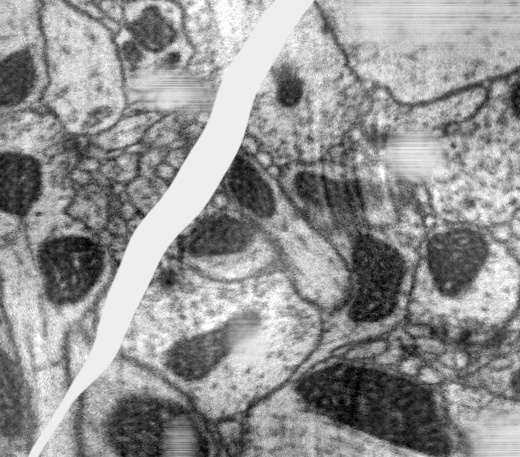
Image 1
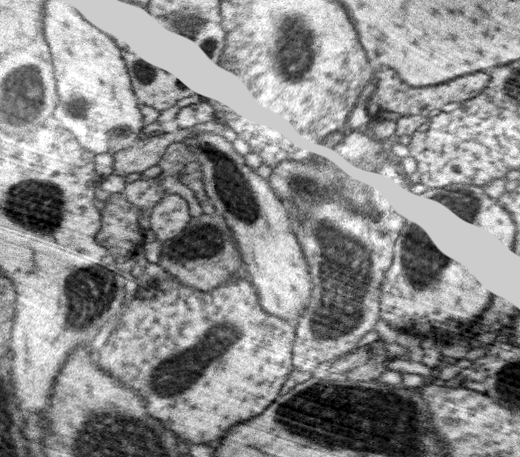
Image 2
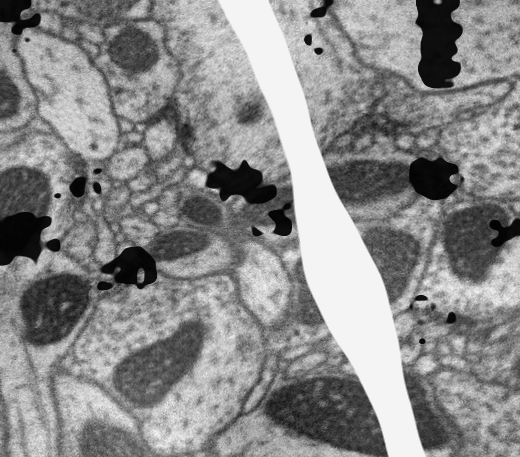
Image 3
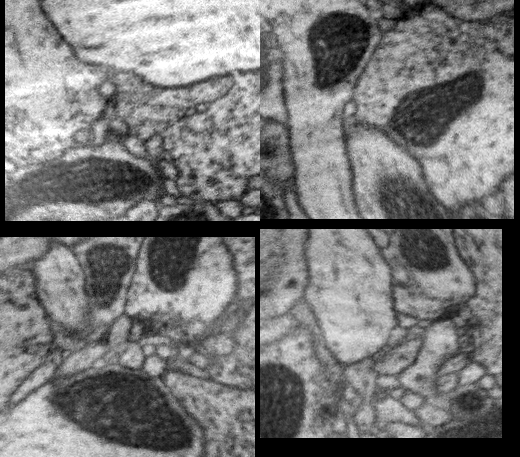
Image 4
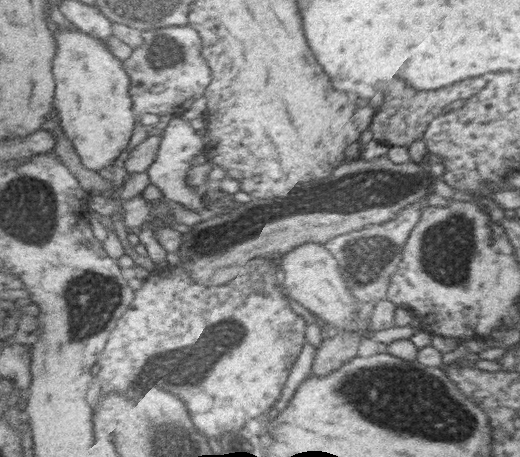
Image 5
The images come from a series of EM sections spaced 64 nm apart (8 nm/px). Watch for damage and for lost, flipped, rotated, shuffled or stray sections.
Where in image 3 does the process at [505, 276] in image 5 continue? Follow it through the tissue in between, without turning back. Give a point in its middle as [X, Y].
[488, 266]

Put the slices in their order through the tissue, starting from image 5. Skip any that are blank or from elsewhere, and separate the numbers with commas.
5, 4, 3, 1, 2

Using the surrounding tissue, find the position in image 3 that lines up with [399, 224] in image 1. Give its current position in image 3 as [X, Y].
[410, 203]

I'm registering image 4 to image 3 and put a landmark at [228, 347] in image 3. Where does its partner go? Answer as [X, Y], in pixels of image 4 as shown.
[509, 88]

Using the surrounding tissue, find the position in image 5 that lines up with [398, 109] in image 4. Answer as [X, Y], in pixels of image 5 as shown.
[147, 368]

